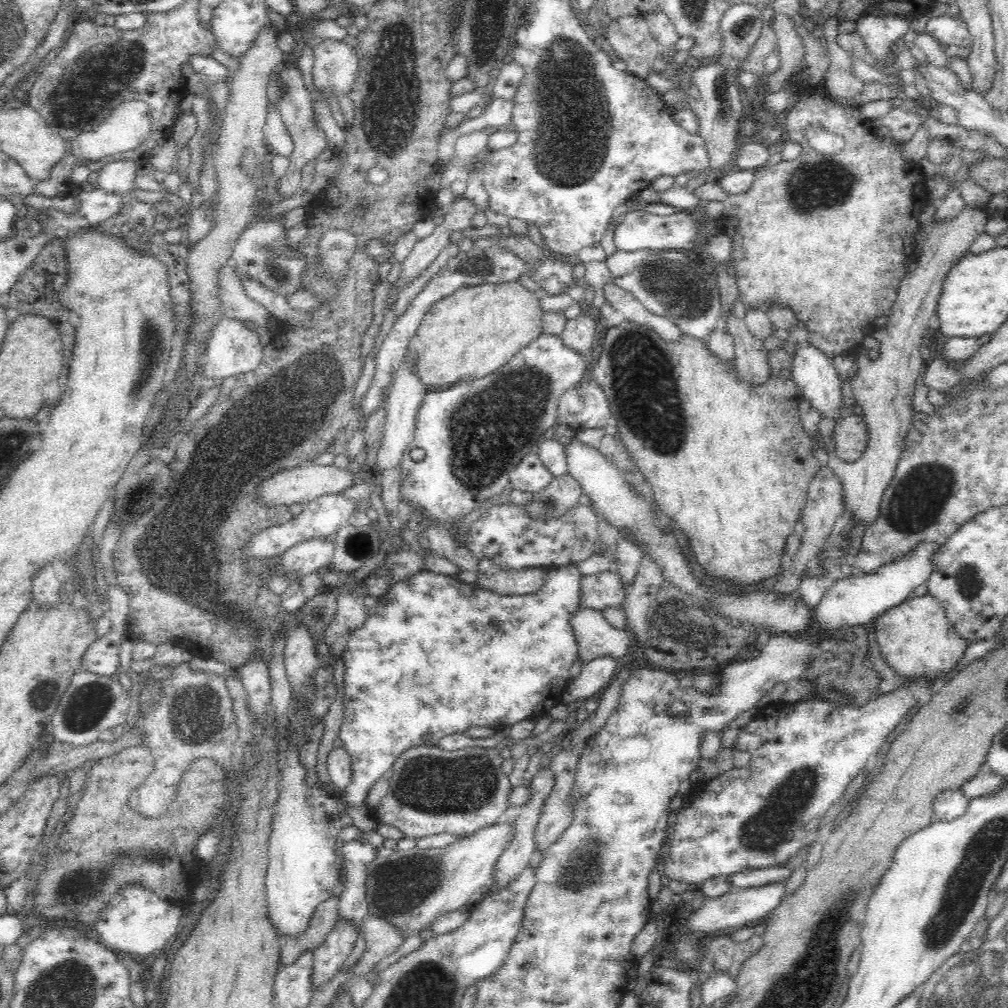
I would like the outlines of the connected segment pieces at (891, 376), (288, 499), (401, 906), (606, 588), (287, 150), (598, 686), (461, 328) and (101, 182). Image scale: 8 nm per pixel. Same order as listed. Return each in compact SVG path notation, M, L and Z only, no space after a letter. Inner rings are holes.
M986 203L964 205L962 210L945 221L936 221L932 217L932 220L919 226L923 239L918 246L917 258L909 265L909 270L901 280L893 314L888 317L886 327L874 327L872 338L877 338L881 343L880 352L868 355L864 362L858 360L860 372L855 372L858 376L856 380L852 380L851 390L855 403L862 407L868 425L869 446L867 452L858 460L836 460L837 456L830 454L828 464L841 484L842 504L846 512L855 524L862 524L862 528L866 530L874 526L880 516L884 490L890 486L896 474L898 460L902 459L904 453L906 434L914 422L912 396L916 379L923 367L920 348L923 346L930 318L936 314L939 306L944 279L950 268L967 254L976 236L985 232L984 226L992 216L986 211L986 206Z
M333 463L329 464L313 464L303 465L289 470L276 472L272 478L268 478L262 486L260 486L260 497L268 503L289 504L302 503L314 500L317 496L322 496L330 493L337 493L354 486L354 484L367 484L371 488L372 494L377 494L380 491L379 472L377 469L365 469L361 467L362 472L354 473L347 468L338 468Z
M512 822L500 824L494 823L492 826L488 826L488 828L484 828L478 830L474 835L470 835L464 838L464 840L460 840L457 844L454 844L450 847L445 847L442 849L429 849L423 850L418 847L412 848L409 851L407 850L394 850L394 853L390 857L382 857L371 863L368 869L368 878L366 878L366 900L368 901L368 913L379 916L380 918L384 918L387 922L390 922L394 926L394 929L402 935L402 937L412 937L414 935L420 935L425 929L430 928L430 926L440 918L443 914L447 912L456 910L464 906L466 903L470 902L471 896L482 887L490 887L492 886L493 880L493 872L495 870L495 866L497 864L497 859L500 854L504 852L504 848L508 846L508 841L510 840L512 834Z
M615 569L582 574L580 582L580 607L599 611L621 607L626 598L622 583Z
M271 103L269 104L268 116L266 116L263 138L270 154L288 158L293 153L294 141L282 120L281 114L274 104Z
M608 656L590 660L586 666L580 668L577 676L569 680L560 703L566 706L579 698L597 698L614 680L619 669L620 664Z
M520 282L462 287L432 304L411 339L407 354L417 354L419 376L428 390L488 376L543 335L541 295Z
M115 157L108 159L98 174L98 187L108 193L116 193L124 196L123 198L129 198L128 194L137 189L134 186L134 180L139 165L132 159L120 160Z

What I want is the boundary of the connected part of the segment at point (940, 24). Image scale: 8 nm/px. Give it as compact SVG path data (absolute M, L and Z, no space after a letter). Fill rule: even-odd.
M934 16L925 24L925 32L934 35L942 46L970 46L971 36L967 29L965 20L956 16Z

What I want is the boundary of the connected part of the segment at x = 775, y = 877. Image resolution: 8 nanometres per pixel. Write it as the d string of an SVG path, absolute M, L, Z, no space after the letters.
M788 866L763 867L756 870L746 870L736 874L730 874L728 879L734 886L742 889L758 888L768 884L784 884L794 870Z

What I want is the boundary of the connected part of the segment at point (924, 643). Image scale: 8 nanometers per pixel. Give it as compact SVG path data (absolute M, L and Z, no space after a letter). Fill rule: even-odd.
M930 594L910 597L878 616L872 624L883 659L891 670L906 681L925 678L929 686L938 689L939 681L954 676L969 642L956 634L938 599Z

